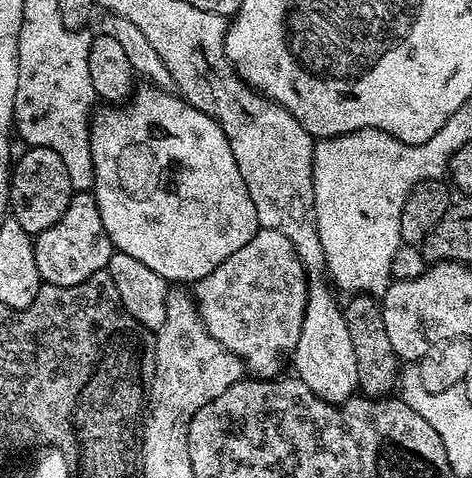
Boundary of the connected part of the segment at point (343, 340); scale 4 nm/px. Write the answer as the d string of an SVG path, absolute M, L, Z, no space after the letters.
M313 282L306 292L304 304L304 324L300 340L294 352L294 360L298 370L298 378L306 385L319 399L323 399L329 405L347 403L358 391L358 365L354 361L354 345L350 337L348 320L344 318L341 304L336 304L336 299L320 283Z

